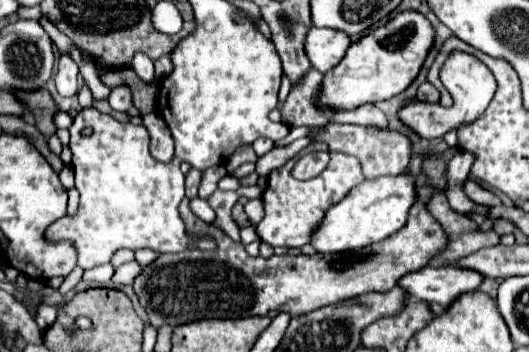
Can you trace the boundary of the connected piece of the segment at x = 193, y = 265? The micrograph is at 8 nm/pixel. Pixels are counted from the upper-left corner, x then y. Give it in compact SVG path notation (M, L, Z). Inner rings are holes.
M184 198L180 202L180 214L186 222L186 228L192 234L214 234L218 242L218 252L214 254L202 254L196 250L186 250L180 254L160 254L152 264L144 266L142 272L134 278L134 292L140 300L140 304L148 312L148 320L154 328L160 326L182 326L188 322L204 320L204 318L248 318L248 316L270 316L274 318L280 312L288 312L292 318L298 318L302 314L308 314L312 310L318 310L318 306L326 304L338 304L348 298L362 296L366 292L386 292L398 284L398 280L410 272L416 272L428 264L428 260L442 250L446 244L444 232L438 226L438 222L428 214L424 204L414 204L410 208L406 224L394 232L392 236L384 238L382 242L376 242L372 246L352 250L352 252L340 252L340 254L286 254L286 256L272 256L272 258L250 258L240 242L234 242L226 232L222 232L214 224L206 224L190 210L190 198Z

